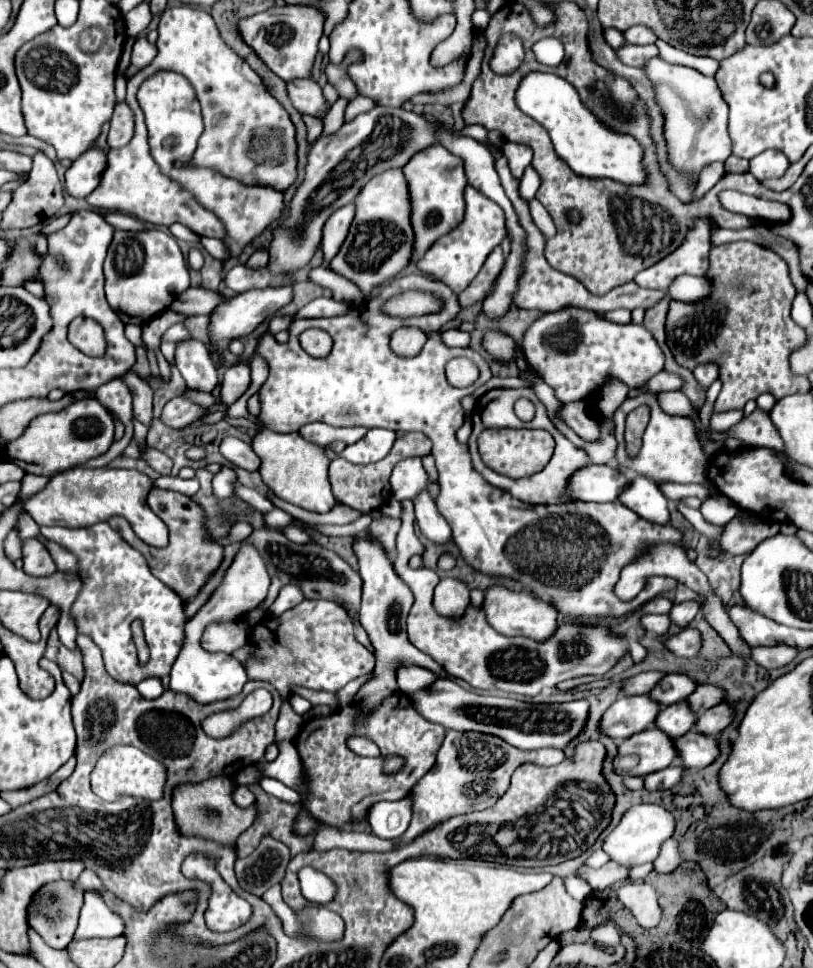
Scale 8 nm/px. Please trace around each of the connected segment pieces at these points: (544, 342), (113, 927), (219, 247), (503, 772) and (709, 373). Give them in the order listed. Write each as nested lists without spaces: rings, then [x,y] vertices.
[[[577,306],[539,316],[523,334],[523,354],[529,356],[529,366],[555,390],[555,398],[563,404],[599,396],[609,378],[639,388],[663,370],[663,352],[641,324],[615,324]]]
[[[85,892],[85,902],[79,916],[79,926],[73,940],[83,938],[115,938],[123,934],[125,924],[119,914],[111,912],[97,892]]]
[[[201,238],[201,244],[203,248],[217,260],[225,260],[227,258],[227,250],[225,250],[225,244],[221,240],[213,240],[213,238]]]
[[[449,730],[445,736],[445,742],[441,744],[437,752],[435,766],[415,784],[410,796],[413,801],[412,819],[407,828],[407,840],[391,840],[391,848],[401,848],[409,844],[413,838],[421,836],[423,832],[435,828],[437,824],[443,824],[445,818],[467,814],[471,810],[483,810],[491,808],[509,788],[511,774],[517,766],[523,762],[537,762],[541,766],[553,766],[559,764],[565,758],[563,750],[553,748],[541,748],[541,750],[517,750],[515,746],[509,746],[505,740],[493,736],[493,734],[481,734],[481,732],[455,732]]]
[[[703,364],[703,366],[697,366],[695,370],[693,370],[693,374],[695,374],[695,378],[697,378],[697,382],[699,382],[699,386],[703,388],[703,390],[707,390],[715,380],[717,380],[717,366],[715,364]]]

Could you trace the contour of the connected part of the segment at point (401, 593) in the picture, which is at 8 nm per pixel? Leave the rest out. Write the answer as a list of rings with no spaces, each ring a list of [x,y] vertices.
[[[357,540],[355,542],[355,554],[359,558],[359,574],[363,578],[363,602],[359,610],[359,622],[365,628],[371,646],[375,648],[375,660],[377,666],[373,670],[373,678],[365,682],[359,692],[355,694],[355,724],[361,726],[365,718],[375,710],[383,698],[391,696],[397,692],[397,680],[395,680],[395,668],[403,664],[419,664],[423,668],[429,668],[437,676],[447,676],[445,670],[427,654],[421,650],[413,648],[413,644],[407,642],[407,632],[405,632],[405,618],[411,608],[411,590],[401,582],[401,578],[395,574],[385,550],[371,542],[371,540]]]

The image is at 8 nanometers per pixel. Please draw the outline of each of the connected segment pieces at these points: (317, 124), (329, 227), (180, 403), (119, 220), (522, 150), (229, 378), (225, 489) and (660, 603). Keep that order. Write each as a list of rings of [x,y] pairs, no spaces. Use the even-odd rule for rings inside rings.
[[[303,114],[302,119],[307,127],[307,140],[310,141],[310,143],[315,143],[323,131],[322,120],[307,114]]]
[[[347,204],[343,208],[339,208],[335,214],[331,214],[331,218],[325,222],[323,226],[323,240],[321,240],[321,250],[323,250],[323,260],[325,264],[329,264],[335,254],[339,252],[345,236],[347,236],[347,230],[349,230],[349,224],[355,216],[355,206],[353,204]]]
[[[177,396],[165,404],[165,408],[161,412],[161,422],[169,428],[185,428],[191,422],[195,422],[197,418],[201,418],[203,414],[207,414],[205,408],[193,404],[185,396]]]
[[[103,212],[103,218],[105,218],[111,226],[115,226],[117,230],[119,230],[119,228],[121,228],[121,230],[133,230],[133,232],[145,230],[145,224],[143,224],[141,220],[129,216],[129,214],[123,214],[123,212]]]
[[[505,142],[501,150],[503,150],[503,156],[509,160],[509,168],[511,168],[513,176],[519,180],[523,170],[533,160],[533,150],[529,150],[529,146],[525,146],[525,144],[515,144],[515,142]]]
[[[237,364],[231,366],[225,372],[225,378],[221,382],[221,402],[223,404],[233,404],[237,398],[241,398],[241,394],[247,390],[249,382],[251,382],[251,368],[249,364]]]
[[[221,466],[221,470],[213,476],[213,492],[217,498],[227,498],[233,494],[233,482],[237,480],[237,474],[229,466]]]
[[[655,598],[655,600],[647,602],[647,604],[639,610],[637,616],[641,616],[641,614],[667,614],[667,612],[671,610],[671,606],[673,606],[671,600],[667,600],[667,598]]]

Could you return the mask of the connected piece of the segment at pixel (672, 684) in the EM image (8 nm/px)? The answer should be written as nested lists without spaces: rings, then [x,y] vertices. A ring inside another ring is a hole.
[[[667,674],[657,686],[653,686],[649,696],[655,702],[661,702],[661,706],[671,706],[675,702],[685,700],[695,690],[695,686],[697,684],[683,674]]]

